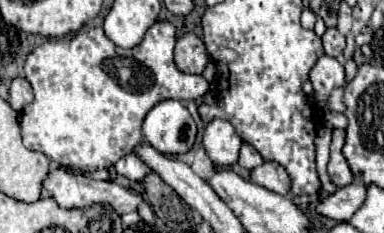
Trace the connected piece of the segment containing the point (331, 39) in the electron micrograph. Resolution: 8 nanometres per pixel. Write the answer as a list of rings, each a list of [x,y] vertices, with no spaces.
[[[328,28],[328,30],[324,32],[322,44],[324,44],[324,54],[326,54],[326,56],[332,56],[332,58],[340,56],[342,50],[344,50],[344,46],[346,46],[344,36],[342,36],[336,28]]]

